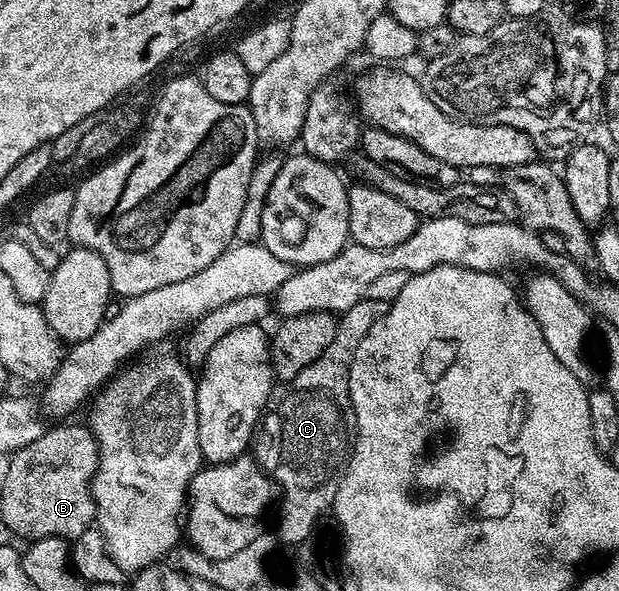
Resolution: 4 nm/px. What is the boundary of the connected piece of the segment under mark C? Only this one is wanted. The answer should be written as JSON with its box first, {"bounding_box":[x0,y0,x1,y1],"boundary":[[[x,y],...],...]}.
{"bounding_box":[266,298,387,545],"boundary":[[[364,298],[361,302],[357,302],[357,306],[342,313],[338,317],[337,334],[333,334],[333,342],[329,342],[325,354],[321,354],[317,362],[305,366],[305,370],[301,370],[297,378],[280,383],[266,409],[267,440],[275,447],[268,450],[267,456],[271,459],[272,466],[275,467],[273,480],[281,493],[281,500],[283,496],[283,513],[279,516],[277,536],[284,545],[306,545],[310,541],[315,525],[328,515],[329,509],[334,505],[337,486],[341,486],[341,478],[347,469],[347,462],[353,447],[349,366],[353,362],[353,354],[357,354],[357,346],[361,346],[361,338],[369,334],[369,326],[373,326],[373,322],[377,322],[387,313],[387,305],[385,302]]]}

